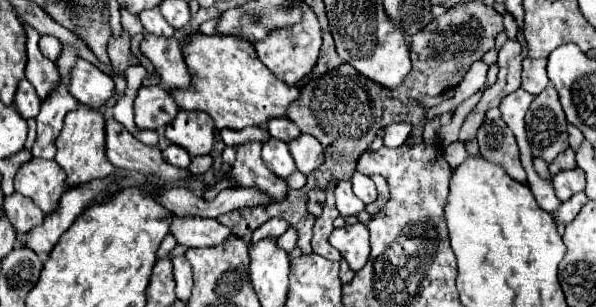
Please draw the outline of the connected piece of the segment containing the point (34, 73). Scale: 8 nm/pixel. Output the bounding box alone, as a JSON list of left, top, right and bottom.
[25,25,59,99]

